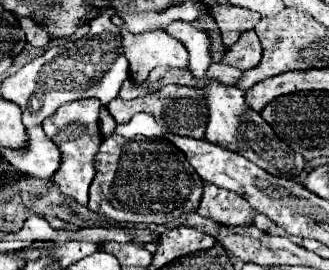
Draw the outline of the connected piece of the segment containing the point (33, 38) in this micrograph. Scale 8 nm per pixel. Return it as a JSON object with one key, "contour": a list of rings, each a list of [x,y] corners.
{"contour":[[[16,16],[24,34],[26,34],[26,40],[28,44],[40,48],[40,46],[48,46],[48,42],[52,42],[50,34],[46,32],[46,26],[44,24],[38,24],[36,20],[32,20],[32,16]]]}

